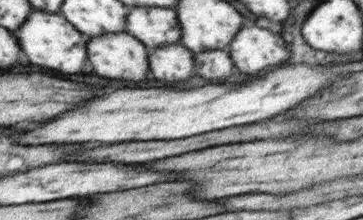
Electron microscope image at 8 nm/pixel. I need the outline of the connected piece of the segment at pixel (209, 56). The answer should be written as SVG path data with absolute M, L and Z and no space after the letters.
M213 49L196 54L197 72L206 81L224 82L234 73L234 62L228 50Z

